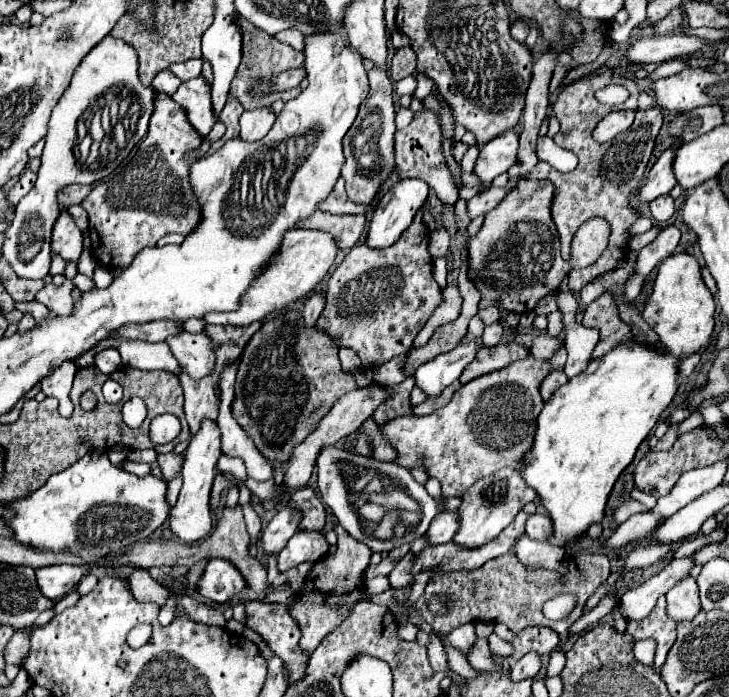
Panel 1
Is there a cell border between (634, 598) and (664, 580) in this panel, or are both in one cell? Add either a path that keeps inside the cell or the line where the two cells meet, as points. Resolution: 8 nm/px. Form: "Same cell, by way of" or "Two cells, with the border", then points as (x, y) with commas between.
Same cell, by way of (649, 589)

